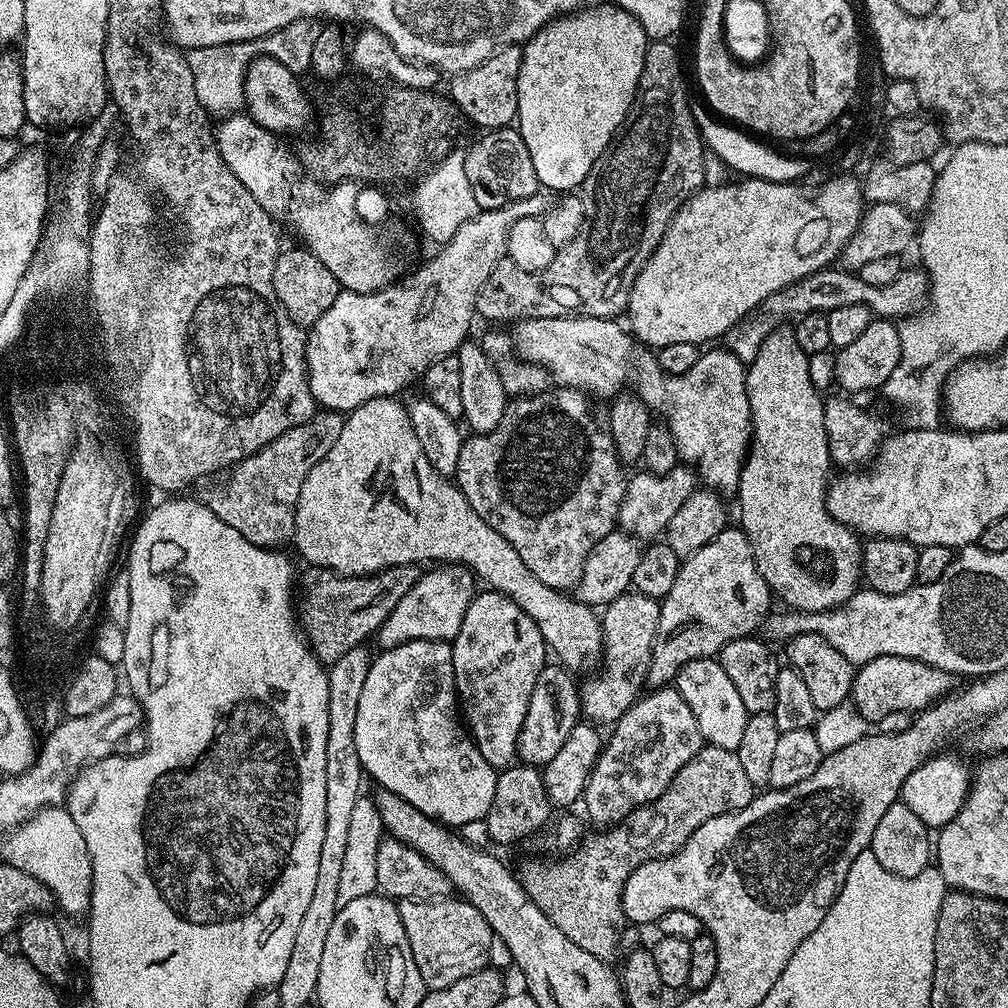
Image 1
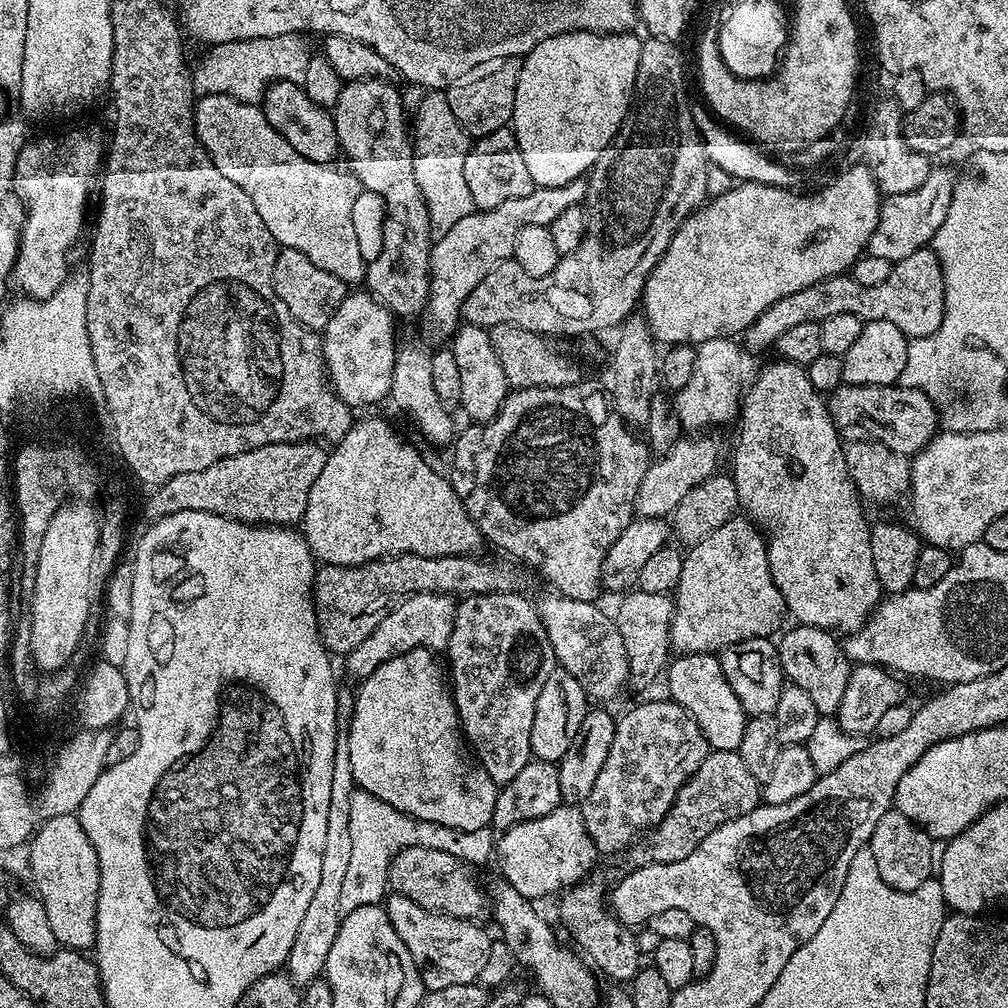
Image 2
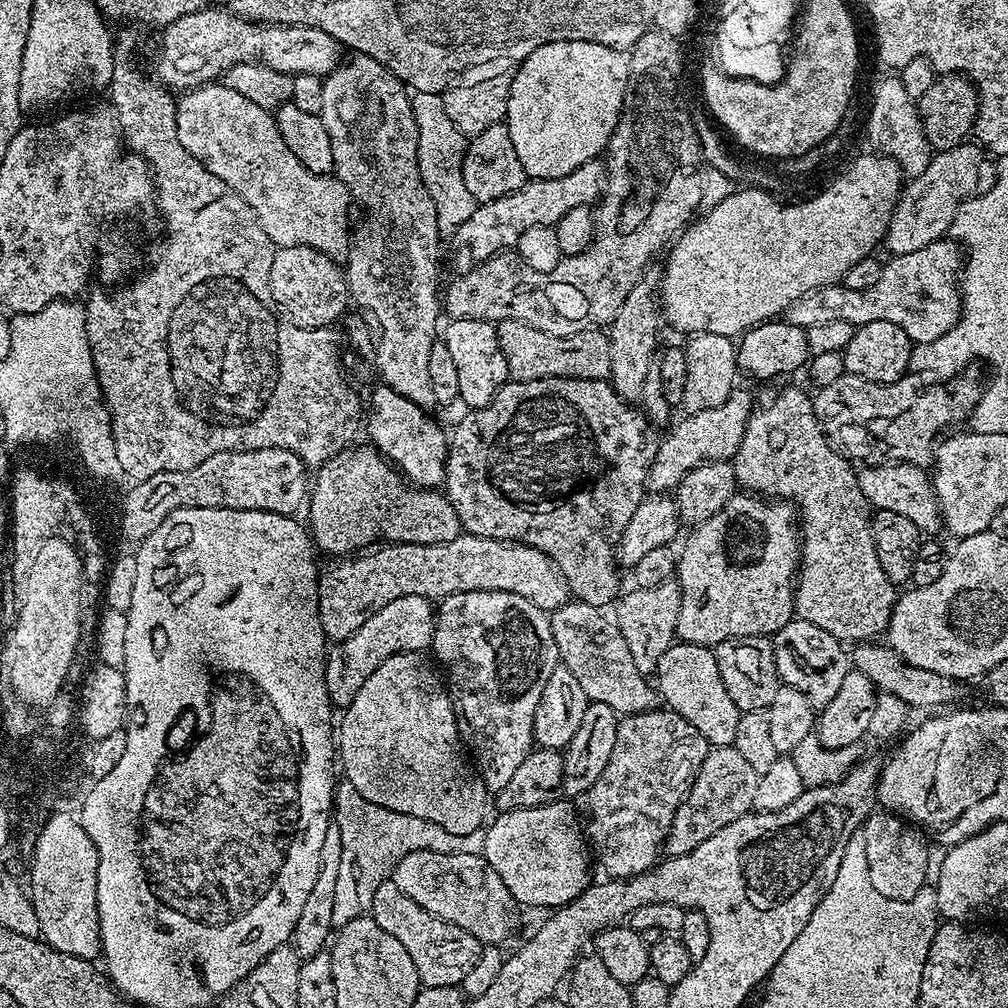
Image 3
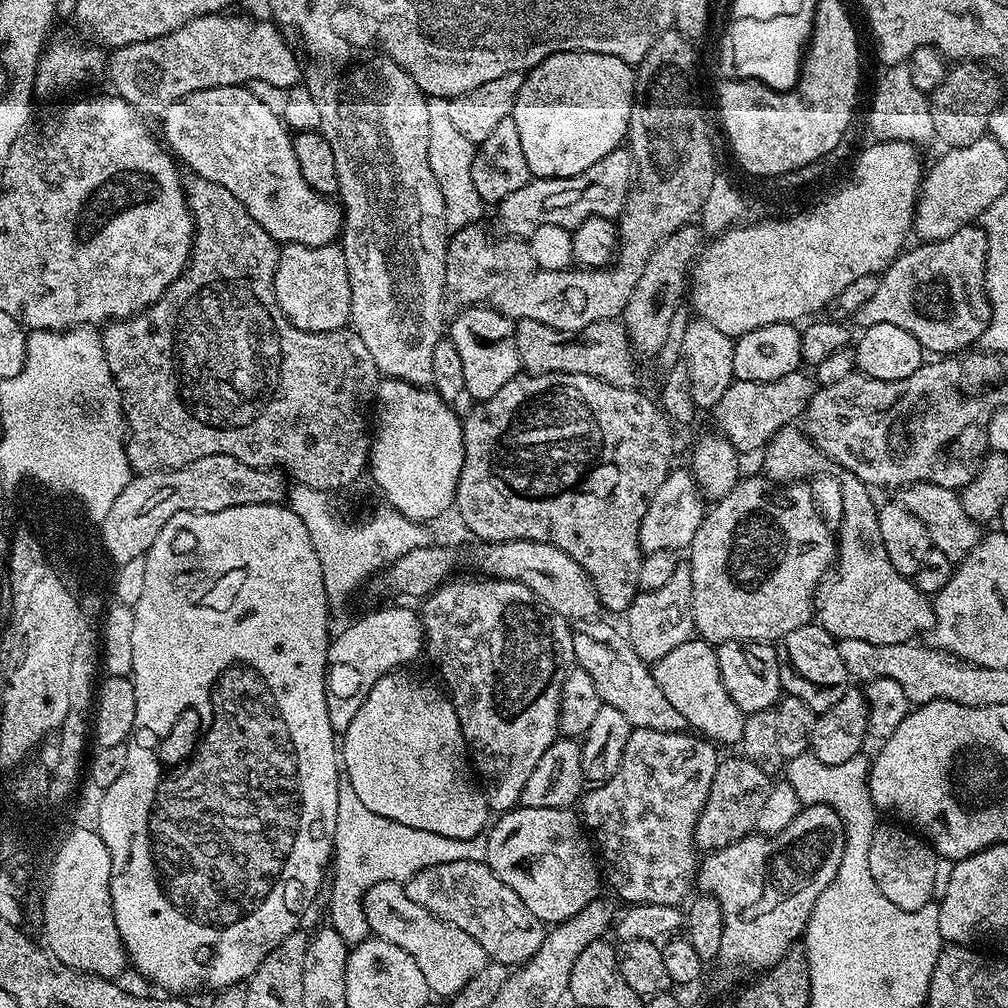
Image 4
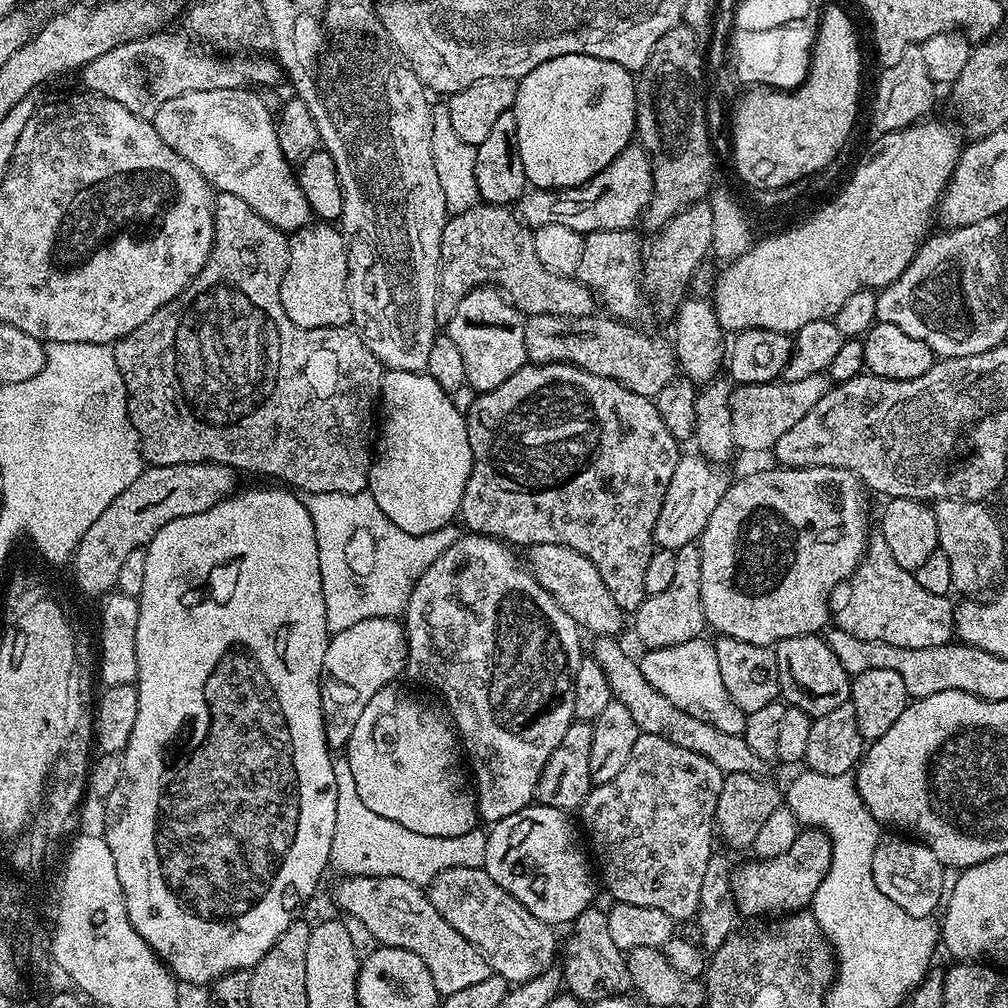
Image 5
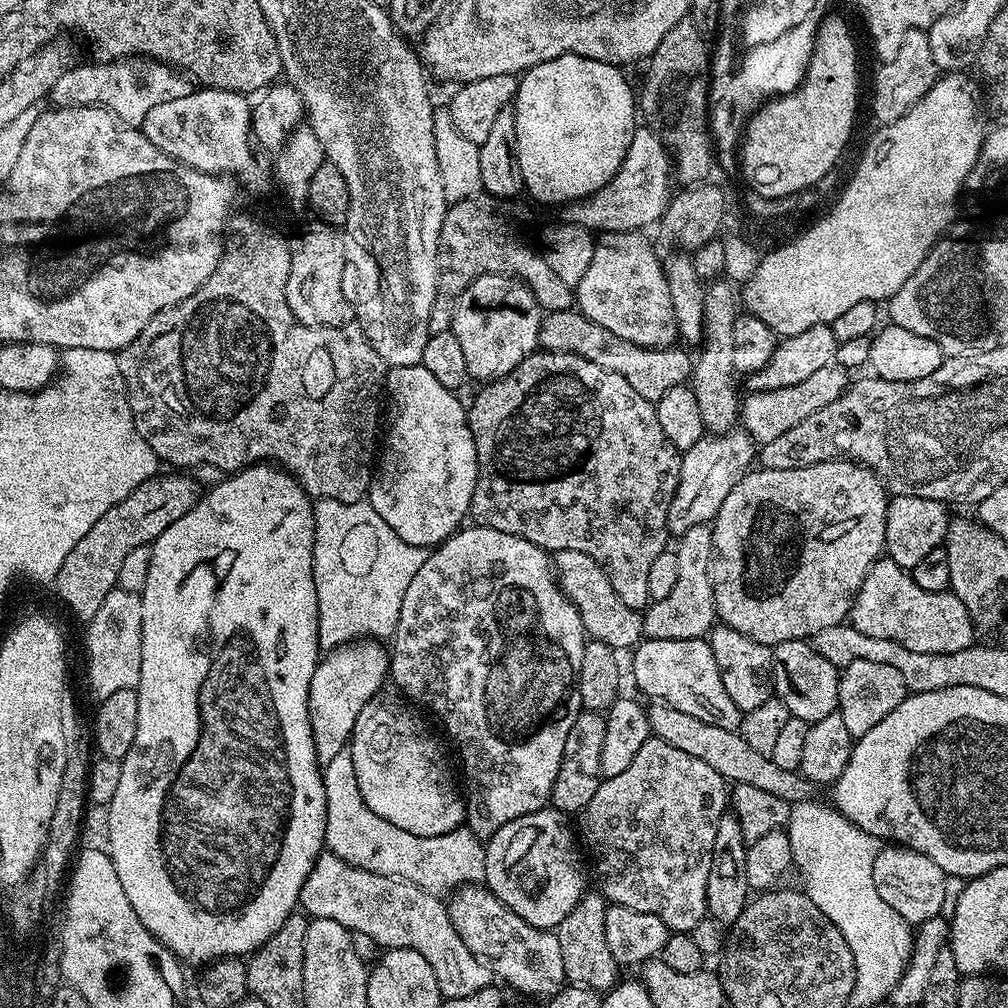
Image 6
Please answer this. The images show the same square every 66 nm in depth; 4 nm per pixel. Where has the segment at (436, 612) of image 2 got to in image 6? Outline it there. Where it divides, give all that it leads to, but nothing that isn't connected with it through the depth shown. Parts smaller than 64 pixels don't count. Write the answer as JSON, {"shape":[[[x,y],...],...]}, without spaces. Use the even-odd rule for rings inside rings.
{"shape":[[[368,638],[363,642],[353,642],[347,646],[337,647],[329,651],[321,659],[314,670],[314,678],[310,678],[310,694],[308,695],[308,713],[314,738],[316,758],[321,765],[330,762],[339,752],[345,751],[349,745],[355,720],[364,707],[377,699],[380,687],[390,676],[390,652],[383,643]]]}

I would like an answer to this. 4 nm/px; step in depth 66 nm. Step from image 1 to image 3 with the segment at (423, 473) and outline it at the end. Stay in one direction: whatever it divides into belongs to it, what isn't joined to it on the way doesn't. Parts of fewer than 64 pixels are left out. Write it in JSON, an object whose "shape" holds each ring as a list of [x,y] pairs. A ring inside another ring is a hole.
{"shape":[[[360,447],[339,452],[315,473],[306,513],[310,535],[321,553],[329,552],[332,556],[340,556],[336,558],[344,558],[384,541],[442,544],[461,535],[458,514],[443,491],[409,482],[400,469],[375,447]],[[569,602],[551,613],[552,633],[563,667],[578,678],[593,704],[610,706],[624,716],[655,709],[657,689],[653,685],[651,688],[649,677],[643,676],[638,666],[634,666],[634,654],[630,654],[630,646],[626,638],[622,638],[615,619],[608,617],[607,620],[604,615],[601,609],[579,602]]]}

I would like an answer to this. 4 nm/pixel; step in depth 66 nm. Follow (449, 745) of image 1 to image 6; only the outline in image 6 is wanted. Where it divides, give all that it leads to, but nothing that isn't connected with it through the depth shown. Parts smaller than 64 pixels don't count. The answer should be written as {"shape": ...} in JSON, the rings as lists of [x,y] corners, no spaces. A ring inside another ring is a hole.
{"shape":[[[382,698],[372,700],[363,708],[362,713],[360,713],[358,718],[355,720],[355,729],[352,731],[350,745],[348,748],[352,761],[354,762],[355,777],[358,779],[358,788],[362,793],[363,801],[366,802],[366,804],[370,807],[370,810],[373,810],[373,812],[378,814],[380,818],[386,818],[391,825],[398,826],[410,834],[418,834],[419,836],[441,836],[447,832],[453,832],[455,828],[459,828],[465,823],[466,800],[462,795],[462,788],[458,783],[458,780],[458,785],[456,785],[456,780],[452,777],[452,768],[448,765],[448,760],[444,757],[444,752],[440,749],[439,742],[436,740],[419,740],[418,734],[415,731],[415,726],[412,724],[407,726],[408,718],[410,716],[409,712],[404,710],[403,706],[398,702],[382,700]]]}

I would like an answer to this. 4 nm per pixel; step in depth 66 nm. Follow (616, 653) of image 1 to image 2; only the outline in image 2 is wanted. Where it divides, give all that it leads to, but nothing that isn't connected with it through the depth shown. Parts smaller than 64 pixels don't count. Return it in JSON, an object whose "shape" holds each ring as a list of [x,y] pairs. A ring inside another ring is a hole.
{"shape":[[[639,590],[629,591],[624,598],[620,609],[614,612],[614,623],[628,655],[628,679],[633,685],[644,688],[659,672],[661,675],[669,663],[668,631],[672,625],[674,600],[671,595],[646,594]]]}

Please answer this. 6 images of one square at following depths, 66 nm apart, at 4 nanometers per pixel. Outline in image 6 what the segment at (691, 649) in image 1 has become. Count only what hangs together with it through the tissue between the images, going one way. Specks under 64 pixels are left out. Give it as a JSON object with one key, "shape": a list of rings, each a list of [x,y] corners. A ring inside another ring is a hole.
{"shape":[[[827,460],[818,462],[814,466],[798,466],[790,470],[770,470],[762,467],[749,470],[734,486],[734,490],[730,490],[726,502],[722,502],[722,510],[718,510],[715,520],[710,524],[714,553],[712,585],[719,623],[754,638],[754,642],[762,642],[769,646],[791,640],[808,640],[829,626],[845,623],[852,610],[852,601],[855,600],[866,574],[872,565],[885,555],[884,539],[889,499],[890,493],[882,481],[869,468],[856,464],[853,460]]]}

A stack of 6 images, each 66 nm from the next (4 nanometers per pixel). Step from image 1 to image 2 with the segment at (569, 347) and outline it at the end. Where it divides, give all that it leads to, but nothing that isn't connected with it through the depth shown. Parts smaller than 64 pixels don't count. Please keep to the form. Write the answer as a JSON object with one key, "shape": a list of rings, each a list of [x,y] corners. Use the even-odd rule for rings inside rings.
{"shape":[[[714,338],[698,345],[694,374],[690,374],[690,382],[686,382],[686,386],[682,386],[682,390],[674,396],[674,407],[681,429],[704,430],[707,429],[704,428],[707,424],[728,424],[737,419],[742,403],[740,356],[742,357],[741,345],[732,338]]]}

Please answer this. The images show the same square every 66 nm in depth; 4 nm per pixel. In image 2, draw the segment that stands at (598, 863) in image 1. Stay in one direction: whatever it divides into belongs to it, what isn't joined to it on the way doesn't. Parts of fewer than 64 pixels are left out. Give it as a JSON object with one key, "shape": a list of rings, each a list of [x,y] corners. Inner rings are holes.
{"shape":[[[709,751],[702,766],[698,766],[698,770],[694,770],[694,774],[678,790],[666,818],[651,829],[643,859],[654,864],[679,862],[699,846],[702,838],[709,836],[718,826],[754,810],[761,800],[761,781],[746,770],[746,762],[742,762],[739,751]],[[588,878],[579,884],[572,885],[559,897],[559,900],[561,899],[560,920],[568,927],[569,934],[576,939],[575,947],[601,973],[604,971],[610,979],[616,980],[612,982],[630,982],[639,974],[642,967],[640,944],[636,941],[635,934],[632,933],[635,931],[631,927],[621,924],[612,915],[609,905],[606,903],[606,888],[604,892],[603,886],[592,879]]]}

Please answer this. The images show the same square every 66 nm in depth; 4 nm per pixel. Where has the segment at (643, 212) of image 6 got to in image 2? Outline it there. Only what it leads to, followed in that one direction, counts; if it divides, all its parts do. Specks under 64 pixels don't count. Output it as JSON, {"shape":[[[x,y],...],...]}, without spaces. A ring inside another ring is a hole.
{"shape":[[[581,178],[566,182],[566,186],[533,187],[526,198],[510,198],[502,206],[474,210],[466,218],[454,222],[444,236],[435,241],[430,261],[428,281],[428,307],[422,313],[422,321],[436,336],[451,337],[462,317],[460,311],[474,286],[504,260],[513,259],[514,242],[522,226],[551,226],[562,210],[570,210],[575,204],[583,205],[588,195],[588,181]]]}

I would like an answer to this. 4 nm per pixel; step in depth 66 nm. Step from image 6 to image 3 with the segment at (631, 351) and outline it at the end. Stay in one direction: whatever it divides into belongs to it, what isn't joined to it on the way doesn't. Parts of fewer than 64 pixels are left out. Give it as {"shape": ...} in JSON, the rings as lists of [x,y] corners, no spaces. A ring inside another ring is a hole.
{"shape":[[[501,320],[496,324],[496,333],[506,354],[508,375],[512,380],[534,382],[546,378],[578,378],[579,380],[608,380],[612,374],[612,358],[608,333],[587,328],[584,332],[569,336],[546,334],[526,322]]]}

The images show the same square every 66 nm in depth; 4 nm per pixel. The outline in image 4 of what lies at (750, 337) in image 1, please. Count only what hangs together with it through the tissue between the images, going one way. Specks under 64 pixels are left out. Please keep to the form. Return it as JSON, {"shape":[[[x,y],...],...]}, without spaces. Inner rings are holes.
{"shape":[[[969,226],[950,238],[930,240],[900,253],[880,276],[878,294],[857,308],[854,319],[861,329],[890,322],[914,334],[928,354],[956,354],[967,349],[992,319],[992,304],[984,288],[988,236],[983,228]],[[912,248],[912,249],[911,249]],[[968,344],[968,345],[967,345]],[[936,352],[936,353],[932,353]]]}

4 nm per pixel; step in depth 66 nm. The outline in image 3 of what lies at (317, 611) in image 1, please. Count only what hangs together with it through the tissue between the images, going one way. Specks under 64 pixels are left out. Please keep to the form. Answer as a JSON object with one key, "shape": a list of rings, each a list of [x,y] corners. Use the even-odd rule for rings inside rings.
{"shape":[[[461,534],[450,542],[442,544],[389,543],[387,546],[377,547],[367,554],[360,554],[337,564],[340,564],[337,568],[330,569],[328,573],[325,571],[321,575],[318,598],[322,630],[325,637],[332,642],[350,638],[366,622],[366,618],[378,614],[378,610],[382,610],[382,606],[390,606],[390,602],[407,596],[417,596],[439,602],[445,596],[463,592],[505,592],[506,594],[519,594],[549,614],[555,612],[557,608],[563,607],[570,600],[568,583],[564,581],[563,574],[550,557],[542,554],[542,550],[534,550],[525,544],[514,544],[509,540]]]}

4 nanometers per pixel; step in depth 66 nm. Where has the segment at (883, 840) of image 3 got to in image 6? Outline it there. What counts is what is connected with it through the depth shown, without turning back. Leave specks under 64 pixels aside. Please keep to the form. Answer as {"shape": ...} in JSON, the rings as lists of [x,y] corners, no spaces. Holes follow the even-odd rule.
{"shape":[[[903,846],[881,847],[878,858],[874,858],[874,886],[878,894],[882,894],[882,902],[890,906],[904,920],[913,926],[921,926],[935,921],[941,915],[942,902],[945,897],[947,875],[930,858],[921,852],[915,852],[913,848]]]}

